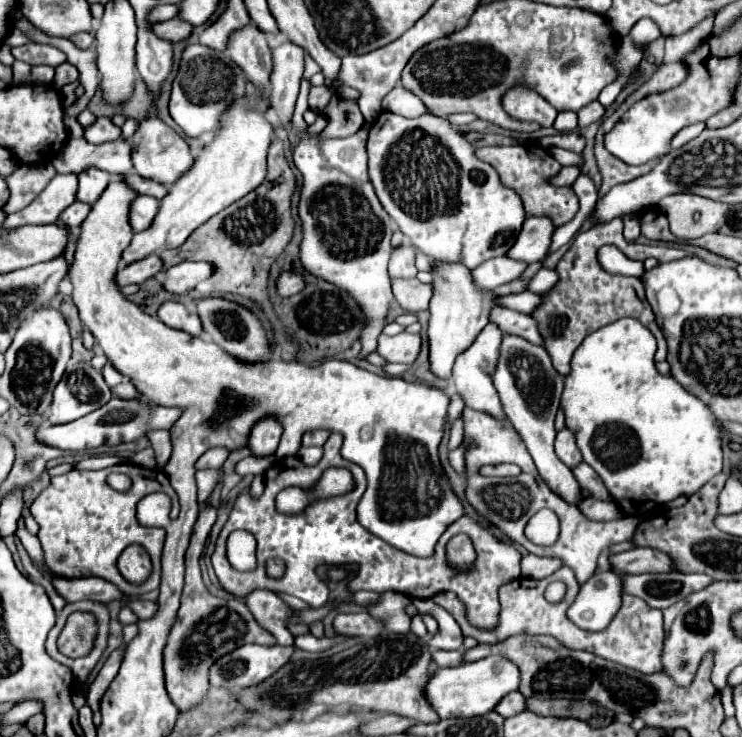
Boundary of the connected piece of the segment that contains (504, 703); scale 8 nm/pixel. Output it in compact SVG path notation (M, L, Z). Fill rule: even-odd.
M517 691L517 693L509 693L509 697L505 697L505 699L501 699L501 703L497 705L497 713L499 715L503 715L503 717L513 717L513 715L517 715L517 713L523 713L525 709L527 709L527 705L525 705L525 697Z

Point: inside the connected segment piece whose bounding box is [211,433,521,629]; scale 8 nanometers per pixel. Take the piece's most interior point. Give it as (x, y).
(326, 532)

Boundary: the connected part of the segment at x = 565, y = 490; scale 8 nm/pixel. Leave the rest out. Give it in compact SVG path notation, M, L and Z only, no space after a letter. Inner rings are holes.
M503 335L497 367L491 373L493 385L499 393L501 405L517 433L521 433L541 477L561 499L569 503L581 501L581 489L571 469L555 455L555 411L559 409L563 393L563 377L551 365L551 357L541 345L533 345L517 335Z

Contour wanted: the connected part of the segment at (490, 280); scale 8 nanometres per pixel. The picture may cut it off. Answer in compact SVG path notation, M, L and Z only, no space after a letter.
M495 257L493 261L485 261L485 265L473 269L473 281L475 285L481 285L485 289L495 289L521 277L525 269L525 261L515 261L511 257Z

